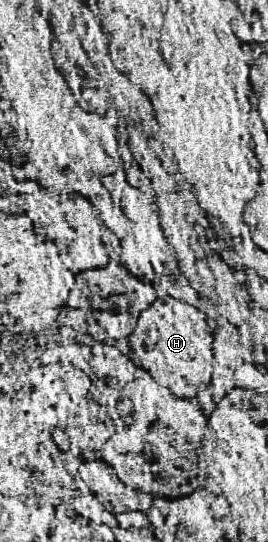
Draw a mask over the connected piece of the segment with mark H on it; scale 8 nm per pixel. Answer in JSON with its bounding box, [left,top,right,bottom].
[129,295,215,399]

